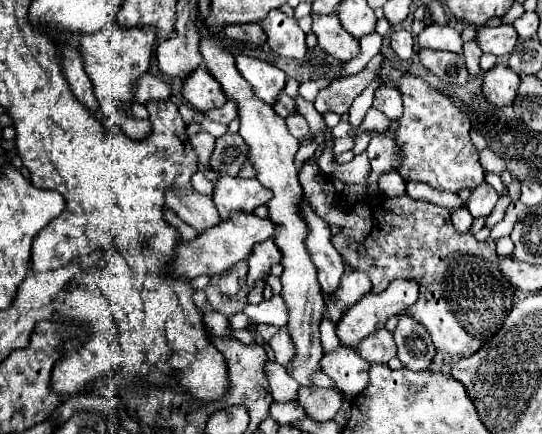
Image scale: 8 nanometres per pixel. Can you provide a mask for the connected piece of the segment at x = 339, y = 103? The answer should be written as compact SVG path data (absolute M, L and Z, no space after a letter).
M378 53L376 57L372 57L372 61L366 65L366 69L360 71L358 75L334 79L328 87L320 89L314 99L316 111L318 113L334 111L338 115L346 115L352 101L360 95L360 91L378 77L382 63L384 63L384 57Z

